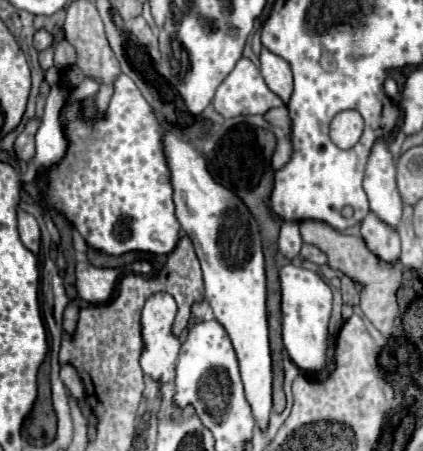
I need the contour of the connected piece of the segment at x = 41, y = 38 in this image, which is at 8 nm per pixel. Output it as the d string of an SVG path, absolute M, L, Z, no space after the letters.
M44 29L36 31L36 35L34 35L34 47L36 47L38 51L40 51L40 49L46 49L46 47L52 47L52 43L54 43L52 33L48 33L48 31L44 31Z

